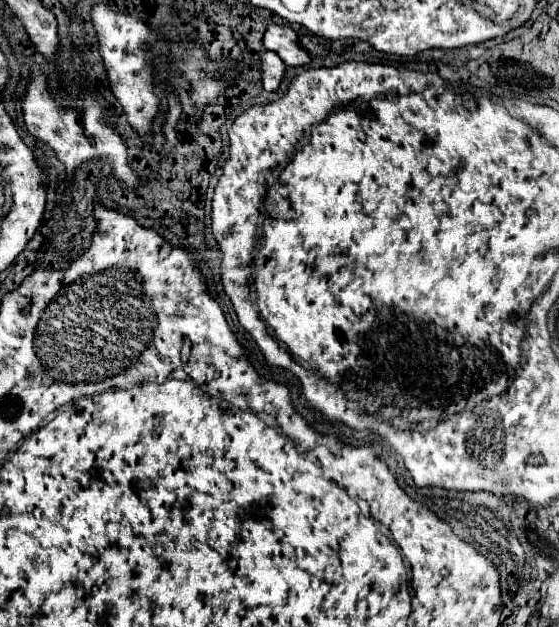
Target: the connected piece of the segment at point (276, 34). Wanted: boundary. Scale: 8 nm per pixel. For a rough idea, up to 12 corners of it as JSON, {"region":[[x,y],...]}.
{"region":[[269,23],[263,47],[285,65],[309,63],[291,27]]}

